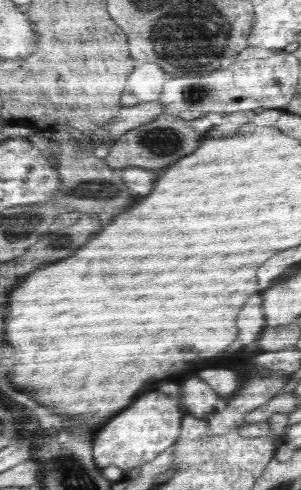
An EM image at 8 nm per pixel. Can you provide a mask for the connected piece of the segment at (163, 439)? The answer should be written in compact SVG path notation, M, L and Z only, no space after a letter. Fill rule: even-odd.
M150 392L134 400L134 404L118 414L110 424L106 424L96 440L94 440L94 460L98 466L116 466L124 472L132 470L150 462L156 458L156 454L164 452L168 446L172 446L180 434L180 422L182 412L178 410L176 400L172 400L166 394Z

